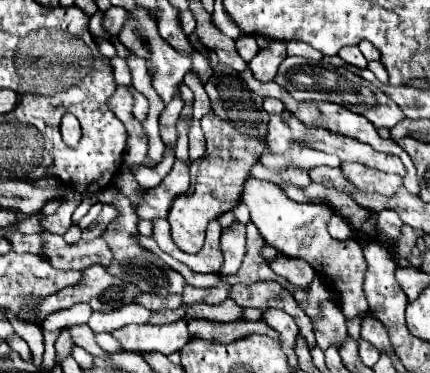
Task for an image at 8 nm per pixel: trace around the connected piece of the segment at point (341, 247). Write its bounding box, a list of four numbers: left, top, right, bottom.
[240,176,368,320]

